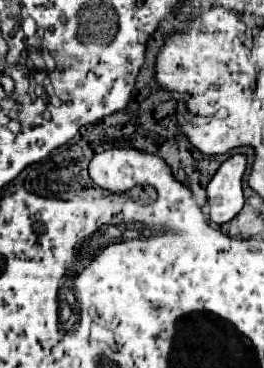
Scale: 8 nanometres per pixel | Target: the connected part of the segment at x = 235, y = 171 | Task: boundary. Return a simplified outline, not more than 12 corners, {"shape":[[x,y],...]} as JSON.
{"shape":[[246,155],[226,159],[208,183],[208,219],[222,225],[242,205]]}

